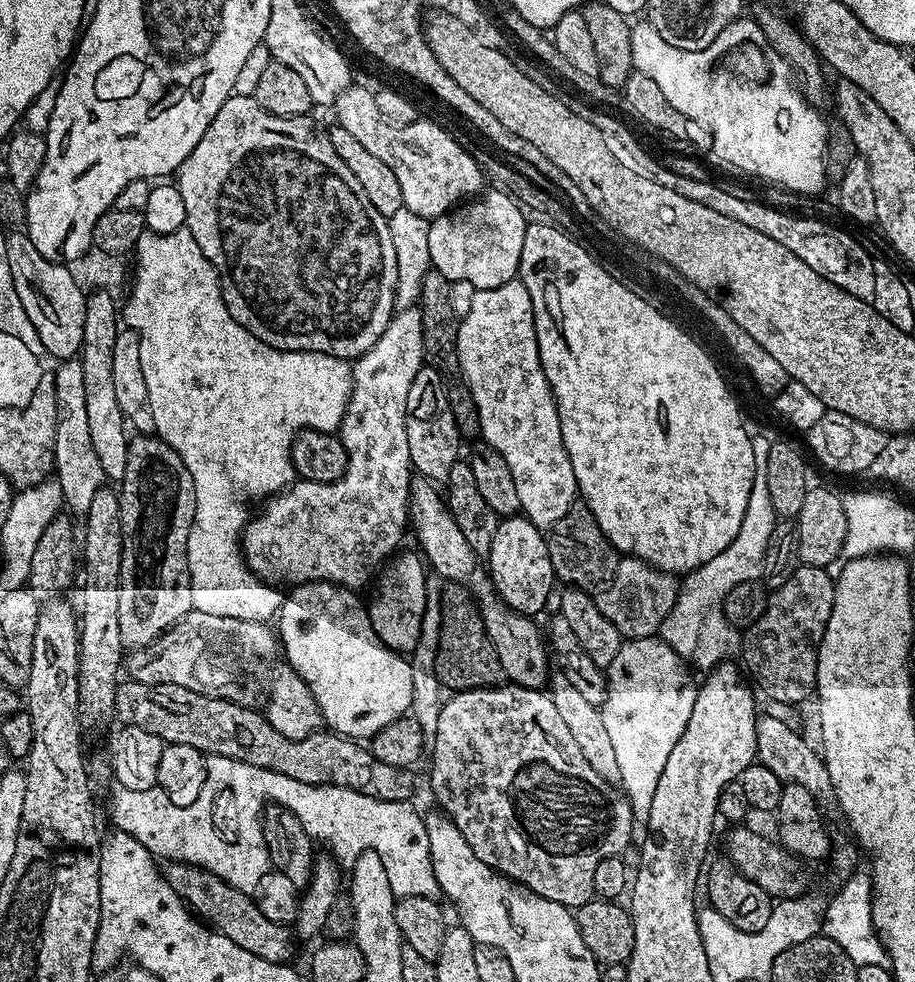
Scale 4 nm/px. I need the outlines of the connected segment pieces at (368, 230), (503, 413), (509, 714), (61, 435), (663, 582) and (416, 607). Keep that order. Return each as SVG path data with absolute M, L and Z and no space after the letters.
M233 94L214 114L206 134L194 146L194 150L178 169L178 187L182 202L186 202L186 227L189 234L198 242L202 254L216 268L220 275L220 289L226 302L226 310L250 334L262 342L287 352L324 352L328 356L337 356L339 360L355 361L357 356L382 338L386 326L392 321L396 303L396 283L398 282L398 259L395 257L394 241L391 238L389 217L378 214L374 206L364 197L362 186L350 166L338 158L338 150L330 142L325 129L316 128L308 116L275 116L261 108L255 95Z
M519 278L506 282L502 286L477 288L474 294L474 302L470 306L470 314L466 314L460 320L460 329L458 330L456 341L458 342L458 362L462 366L466 382L470 386L472 397L478 406L480 436L483 443L489 444L494 450L498 450L498 454L502 454L502 458L506 458L506 466L510 466L510 474L514 474L514 487L518 490L520 512L527 516L528 521L535 528L547 530L554 527L558 522L558 518L562 518L562 514L566 514L566 510L570 510L570 506L577 503L578 493L576 491L576 479L574 478L574 466L570 466L570 458L566 454L564 443L562 442L562 426L558 418L556 399L552 393L552 388L548 385L548 379L542 370L542 362L538 354L538 338L536 337L536 327L534 326L534 306L530 302L530 290L526 290L526 286Z
M505 682L495 688L471 688L465 692L456 692L443 701L438 714L436 735L430 740L430 756L432 752L432 792L441 804L443 815L448 816L458 826L462 838L470 842L470 850L478 854L486 866L508 879L524 885L534 894L542 898L550 898L550 902L558 902L564 908L575 910L580 908L594 896L594 870L603 859L621 857L628 846L633 843L632 807L627 796L617 785L606 782L606 778L595 772L594 766L586 762L582 750L578 750L578 742L570 735L570 730L562 723L562 718L555 708L551 695L539 688L523 688L521 684Z
M79 359L65 360L56 369L56 433L54 434L54 476L60 481L64 503L79 514L87 514L94 494L105 487L106 477L102 465L98 463L98 453L90 439L90 425L86 414L86 385L82 382L84 374Z
M621 555L616 579L607 588L595 593L594 599L598 610L602 610L602 614L614 622L621 637L641 640L659 633L666 614L670 614L676 601L677 587L677 581L669 573L660 572L636 556Z
M419 551L403 552L393 555L383 565L375 581L376 593L373 594L372 601L370 599L367 601L366 607L376 637L395 652L411 654L418 642L418 634L422 630L422 614L426 610L426 582L429 573Z

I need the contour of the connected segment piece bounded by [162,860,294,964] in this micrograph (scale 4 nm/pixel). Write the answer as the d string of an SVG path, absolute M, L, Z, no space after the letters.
M181 860L167 861L162 871L174 894L178 894L203 923L230 938L230 942L250 950L251 954L265 959L266 962L283 964L292 960L290 958L293 933L287 927L270 922L270 918L262 914L255 899L249 893L247 896L240 886L228 884L222 878L218 878L218 874L193 864L183 864Z

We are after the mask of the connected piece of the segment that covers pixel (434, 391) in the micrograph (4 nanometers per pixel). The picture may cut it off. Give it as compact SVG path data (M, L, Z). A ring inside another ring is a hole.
M421 368L414 378L414 386L410 386L410 398L406 398L406 410L406 442L410 442L413 469L423 479L447 481L450 466L461 455L462 437L455 426L454 414L448 408L444 379L433 368Z

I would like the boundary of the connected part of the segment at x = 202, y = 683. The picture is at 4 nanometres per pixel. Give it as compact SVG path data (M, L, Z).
M198 611L187 612L172 628L166 629L158 639L147 644L145 648L137 648L127 657L127 675L139 684L173 684L186 690L194 690L198 694L213 700L229 700L241 704L243 708L253 707L256 700L256 684L252 681L252 671L259 660L268 660L278 652L278 636L268 629L267 623L242 618L226 618L218 614L202 614Z

